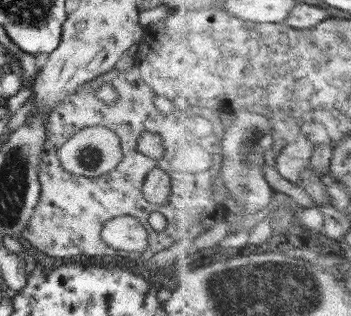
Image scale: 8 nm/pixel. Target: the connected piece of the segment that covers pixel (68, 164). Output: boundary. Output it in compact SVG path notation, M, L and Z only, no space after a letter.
M99 126L77 131L56 152L64 171L72 175L101 178L122 159L119 139Z

